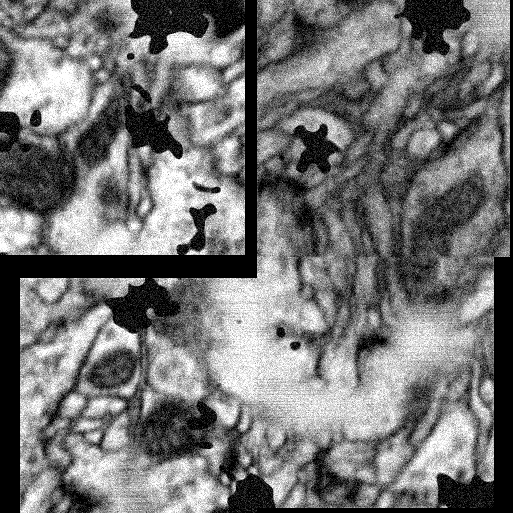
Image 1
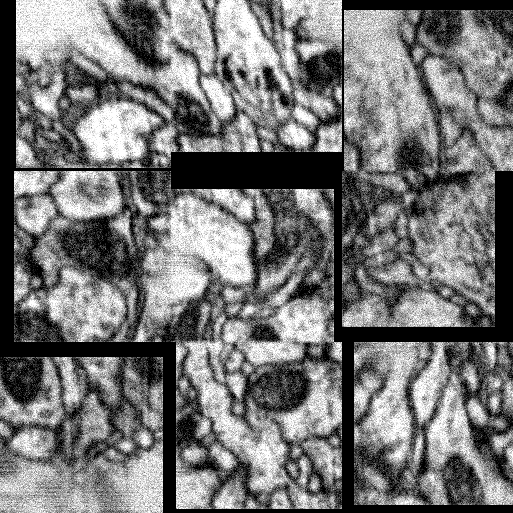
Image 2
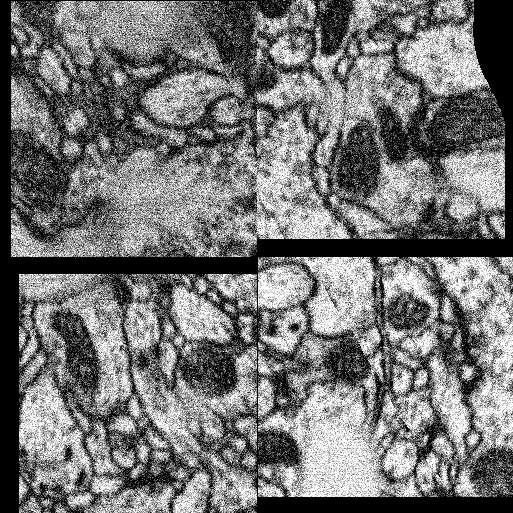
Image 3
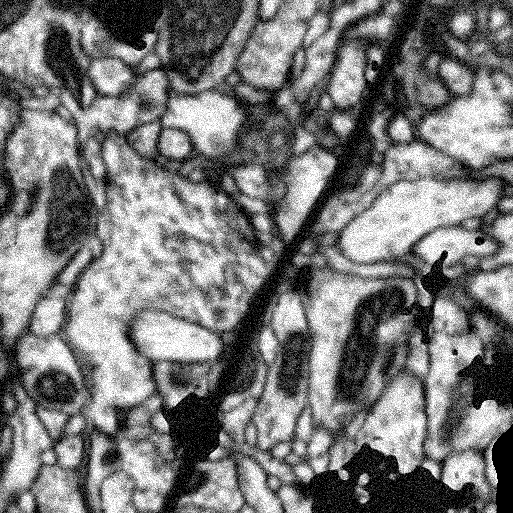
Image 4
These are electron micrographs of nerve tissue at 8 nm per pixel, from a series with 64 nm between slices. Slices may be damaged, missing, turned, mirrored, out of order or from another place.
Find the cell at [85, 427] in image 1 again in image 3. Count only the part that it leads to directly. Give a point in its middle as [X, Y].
[399, 355]

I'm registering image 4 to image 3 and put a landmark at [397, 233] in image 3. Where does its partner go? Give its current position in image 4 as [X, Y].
[26, 297]

